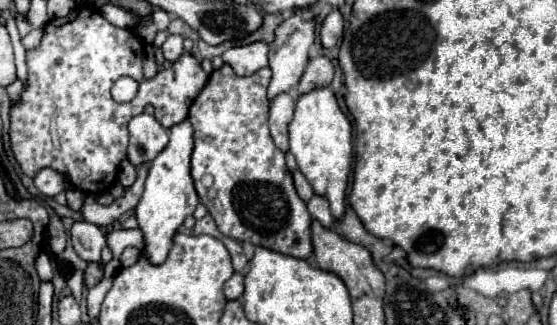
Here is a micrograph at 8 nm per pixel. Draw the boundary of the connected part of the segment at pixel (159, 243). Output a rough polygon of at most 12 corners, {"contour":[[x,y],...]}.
{"contour":[[193,126],[169,128],[135,216],[145,256],[163,264],[173,234],[199,204]]}

